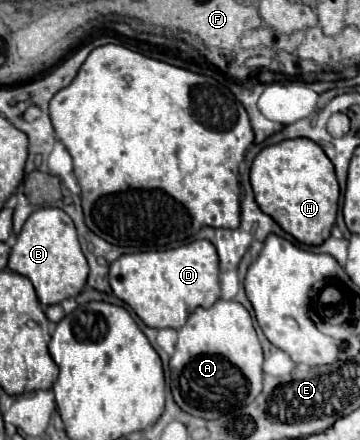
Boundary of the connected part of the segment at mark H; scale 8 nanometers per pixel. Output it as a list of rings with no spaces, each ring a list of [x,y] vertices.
[[[289,139],[265,147],[251,165],[255,201],[279,227],[305,245],[321,245],[335,225],[339,185],[333,163],[321,147],[309,139]]]

